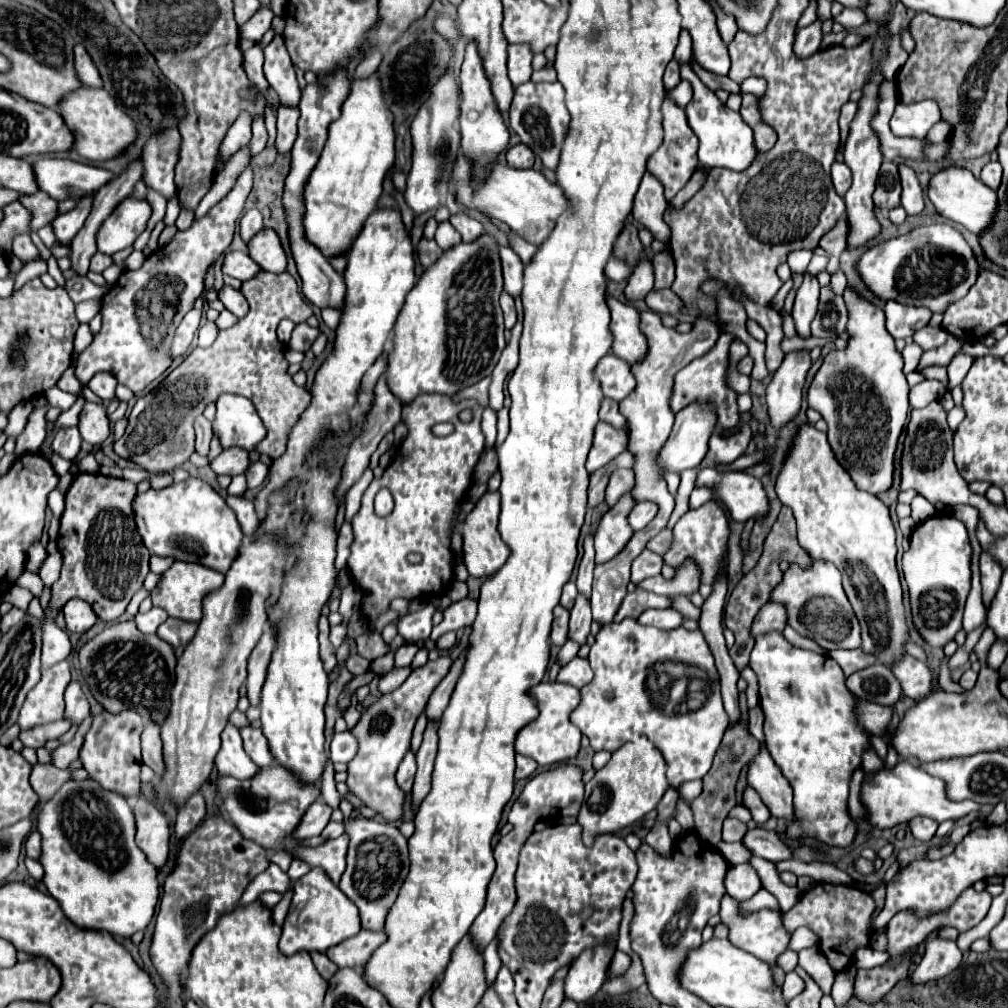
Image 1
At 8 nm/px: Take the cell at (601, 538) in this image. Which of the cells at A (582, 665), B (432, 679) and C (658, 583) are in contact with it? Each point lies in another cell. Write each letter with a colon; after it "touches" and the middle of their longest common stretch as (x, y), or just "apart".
A: apart
B: apart
C: apart

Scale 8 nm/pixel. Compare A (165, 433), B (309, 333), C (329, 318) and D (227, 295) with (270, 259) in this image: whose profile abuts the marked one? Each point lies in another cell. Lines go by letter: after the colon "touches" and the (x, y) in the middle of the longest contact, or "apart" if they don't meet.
A: touches (273, 272)
B: apart
C: apart
D: apart

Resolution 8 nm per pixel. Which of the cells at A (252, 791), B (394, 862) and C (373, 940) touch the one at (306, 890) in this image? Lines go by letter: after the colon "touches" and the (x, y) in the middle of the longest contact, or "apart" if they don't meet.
A: touches (326, 874)
B: touches (352, 903)
C: touches (342, 940)

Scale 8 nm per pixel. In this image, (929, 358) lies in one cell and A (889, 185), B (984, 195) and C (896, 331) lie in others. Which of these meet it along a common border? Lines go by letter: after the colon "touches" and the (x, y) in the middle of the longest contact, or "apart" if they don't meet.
A: apart
B: apart
C: apart

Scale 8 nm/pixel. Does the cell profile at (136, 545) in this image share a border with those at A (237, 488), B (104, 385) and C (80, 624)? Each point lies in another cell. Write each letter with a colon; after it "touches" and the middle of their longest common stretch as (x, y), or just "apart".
A: apart
B: apart
C: touches (84, 601)

